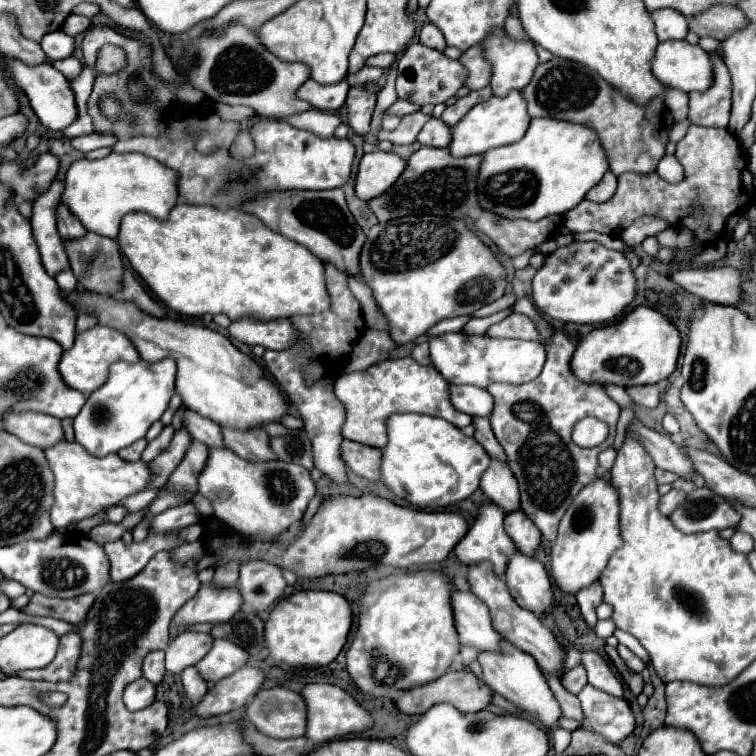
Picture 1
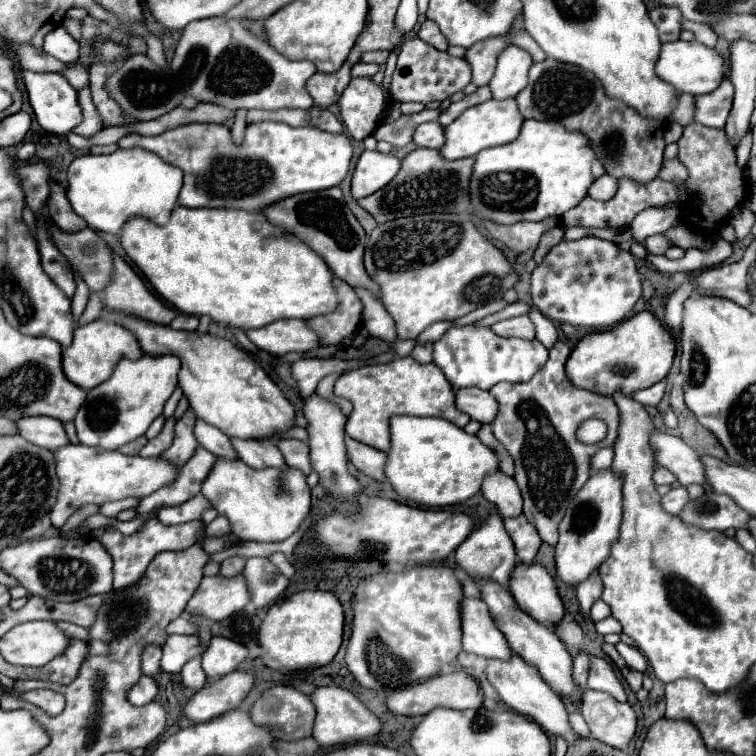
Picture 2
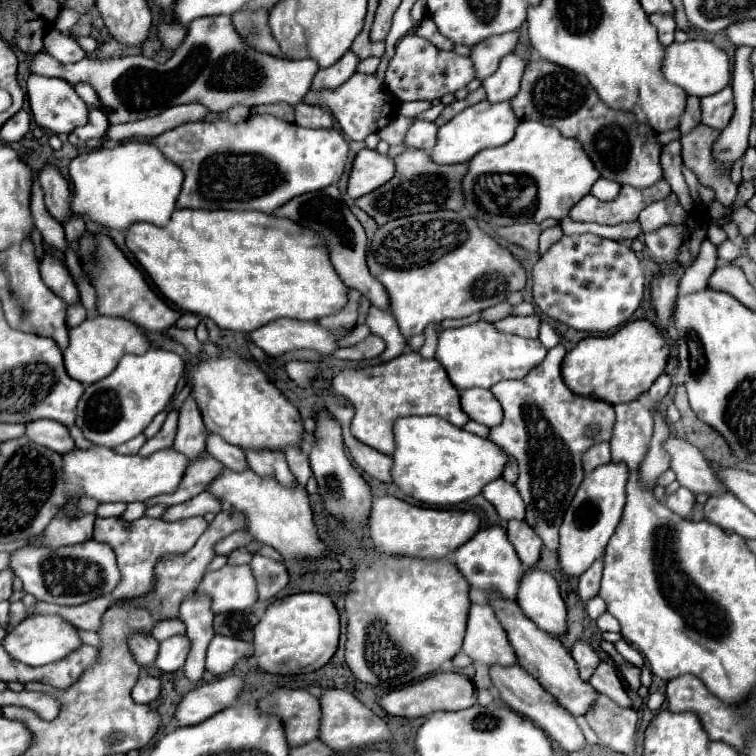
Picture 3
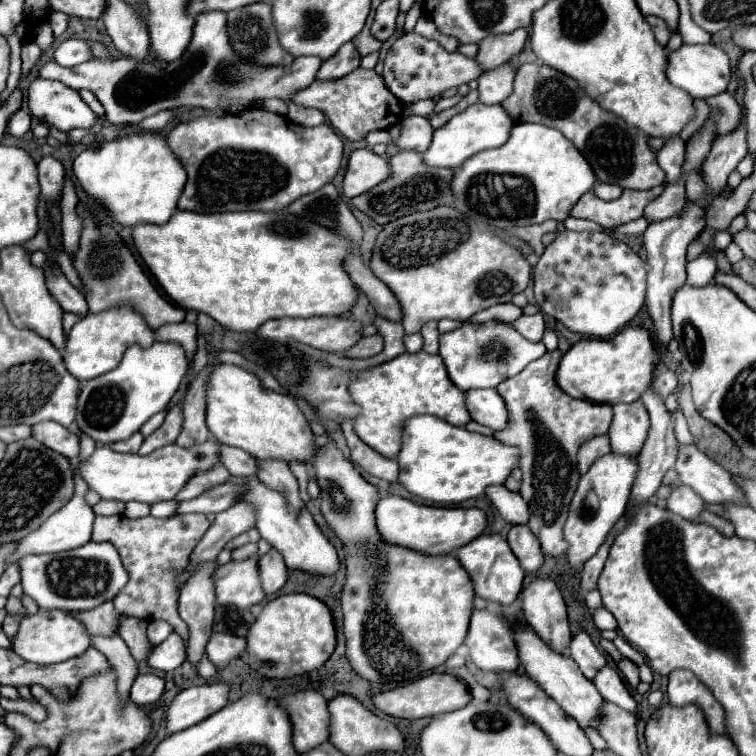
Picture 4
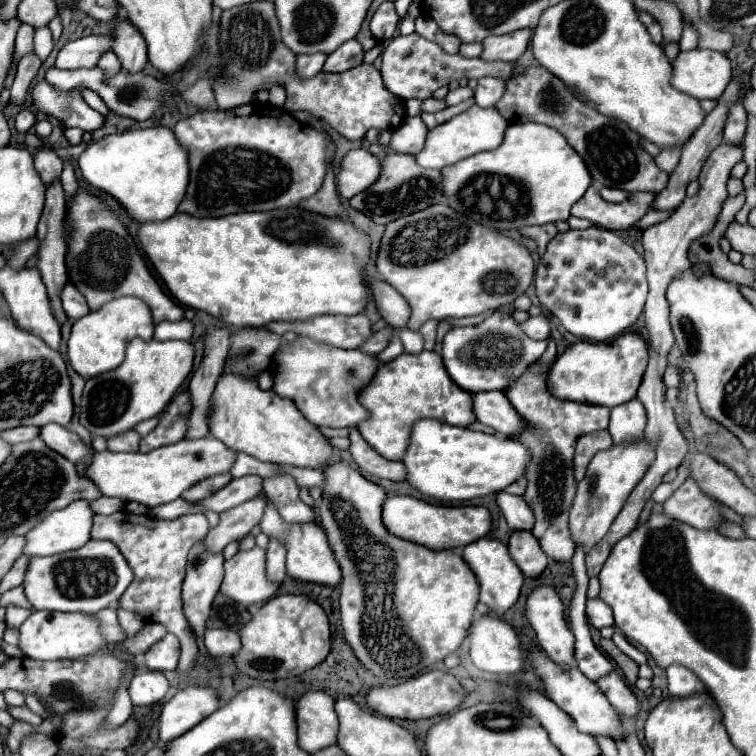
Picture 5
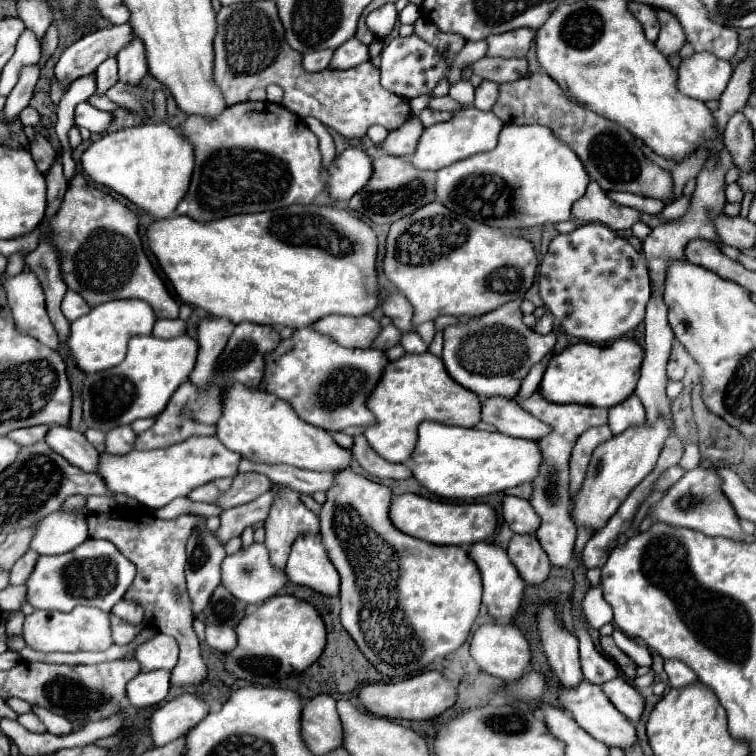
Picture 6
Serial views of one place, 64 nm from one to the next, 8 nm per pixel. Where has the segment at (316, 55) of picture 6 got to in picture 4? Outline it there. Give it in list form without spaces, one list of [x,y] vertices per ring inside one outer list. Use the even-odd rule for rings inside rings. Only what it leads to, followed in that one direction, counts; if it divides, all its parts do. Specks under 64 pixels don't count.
[[[206,12],[196,18],[194,34],[184,56],[170,64],[156,66],[152,62],[138,62],[128,58],[92,58],[80,66],[64,68],[58,66],[54,60],[48,60],[46,64],[42,64],[40,74],[48,80],[60,80],[74,90],[92,90],[106,110],[106,120],[110,120],[112,124],[138,124],[152,114],[186,104],[200,106],[204,110],[220,110],[222,100],[232,98],[246,102],[282,98],[290,102],[296,92],[308,88],[308,84],[316,80],[320,64],[322,60],[316,56],[294,58],[290,66],[260,66],[250,60],[236,58],[236,52],[228,40],[226,14]]]

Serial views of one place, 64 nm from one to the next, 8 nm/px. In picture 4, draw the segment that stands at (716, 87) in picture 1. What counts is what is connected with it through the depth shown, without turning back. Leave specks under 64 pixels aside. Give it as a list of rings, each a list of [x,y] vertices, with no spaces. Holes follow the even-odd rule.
[[[728,90],[718,94],[718,96],[708,98],[706,104],[710,106],[710,116],[708,118],[716,124],[718,134],[728,134],[738,126],[740,106],[738,106],[736,98]]]

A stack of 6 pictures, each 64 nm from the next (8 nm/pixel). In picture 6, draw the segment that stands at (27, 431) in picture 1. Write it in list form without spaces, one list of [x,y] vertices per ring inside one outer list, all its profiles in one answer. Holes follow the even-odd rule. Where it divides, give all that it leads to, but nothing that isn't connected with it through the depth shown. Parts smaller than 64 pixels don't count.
[[[50,426],[48,436],[44,440],[54,452],[64,456],[70,464],[78,466],[84,472],[96,472],[100,454],[82,432],[70,430],[68,426]]]

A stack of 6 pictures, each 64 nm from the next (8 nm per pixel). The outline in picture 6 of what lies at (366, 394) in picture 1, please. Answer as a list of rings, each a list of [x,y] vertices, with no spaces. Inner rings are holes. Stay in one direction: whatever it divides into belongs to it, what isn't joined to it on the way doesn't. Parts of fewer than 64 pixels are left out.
[[[430,352],[404,354],[390,362],[370,392],[366,406],[374,412],[376,424],[364,428],[364,436],[388,462],[406,462],[410,458],[418,438],[416,428],[424,420],[454,426],[476,426],[480,422],[480,398],[456,384],[448,376],[442,360]]]

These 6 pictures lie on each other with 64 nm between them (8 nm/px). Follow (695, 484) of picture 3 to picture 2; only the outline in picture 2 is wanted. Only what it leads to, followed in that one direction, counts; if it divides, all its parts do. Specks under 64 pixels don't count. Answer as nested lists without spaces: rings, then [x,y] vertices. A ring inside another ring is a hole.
[[[654,430],[650,436],[650,448],[654,450],[656,462],[676,474],[682,486],[706,484],[704,466],[698,460],[698,454],[678,436]]]

